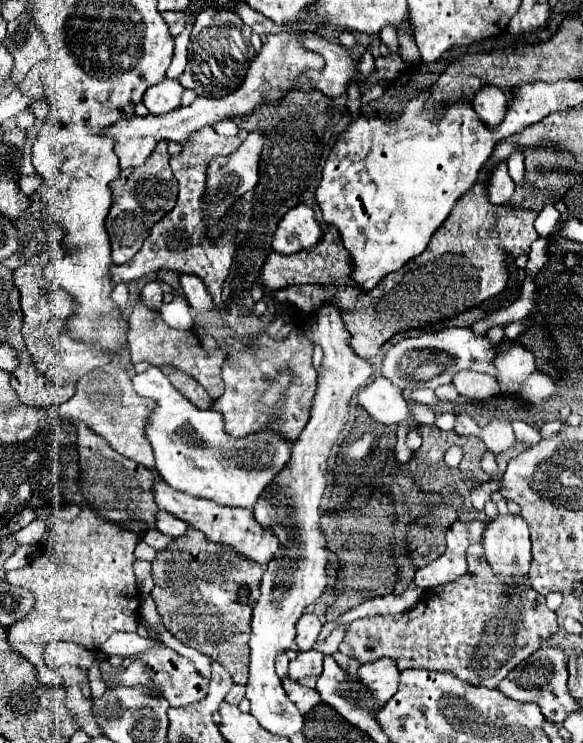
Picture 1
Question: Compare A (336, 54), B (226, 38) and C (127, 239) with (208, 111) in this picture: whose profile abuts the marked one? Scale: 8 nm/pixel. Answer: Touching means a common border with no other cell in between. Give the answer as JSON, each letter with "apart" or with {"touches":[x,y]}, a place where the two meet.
{"A":{"touches":[313,51]},"B":{"touches":[235,88]},"C":{"touches":[147,158]}}

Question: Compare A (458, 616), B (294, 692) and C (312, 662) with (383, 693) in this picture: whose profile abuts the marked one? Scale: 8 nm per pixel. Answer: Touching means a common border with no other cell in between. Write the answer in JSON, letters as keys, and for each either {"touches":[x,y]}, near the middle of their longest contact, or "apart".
{"A":{"touches":[380,659]},"B":"apart","C":"apart"}

